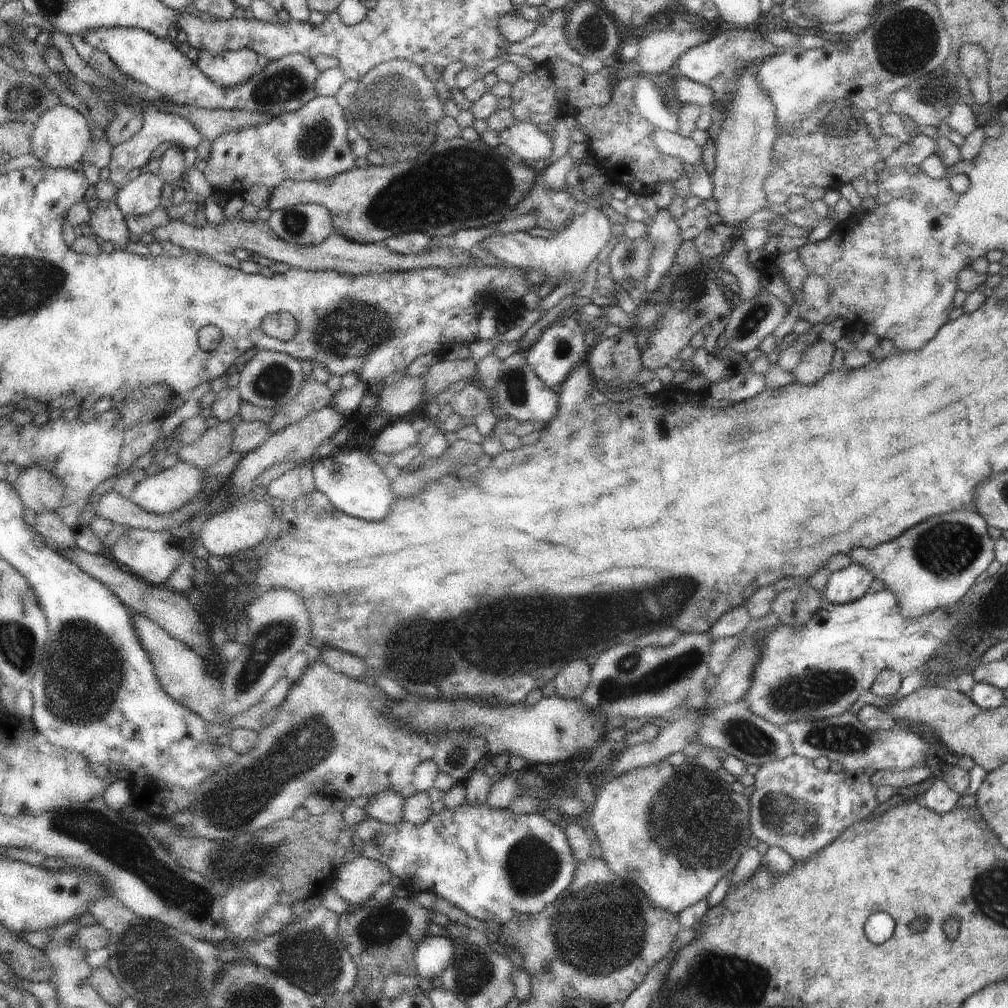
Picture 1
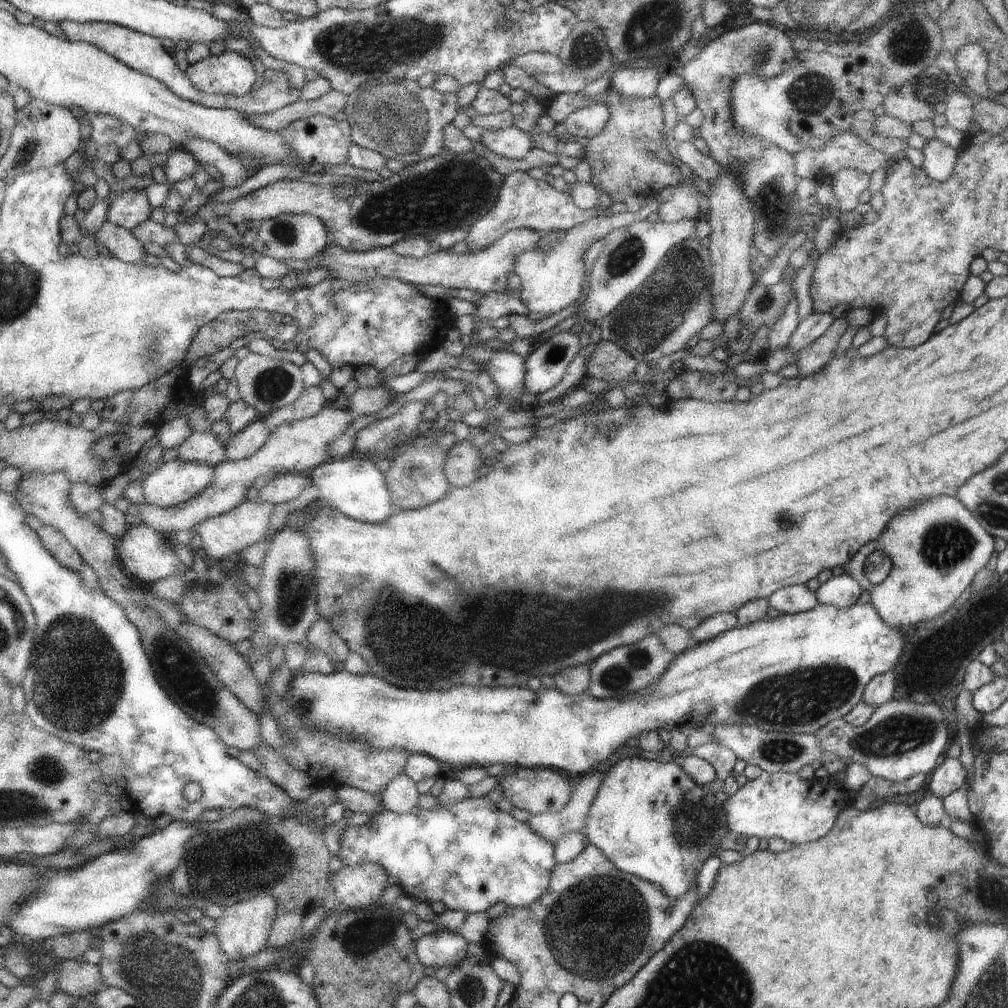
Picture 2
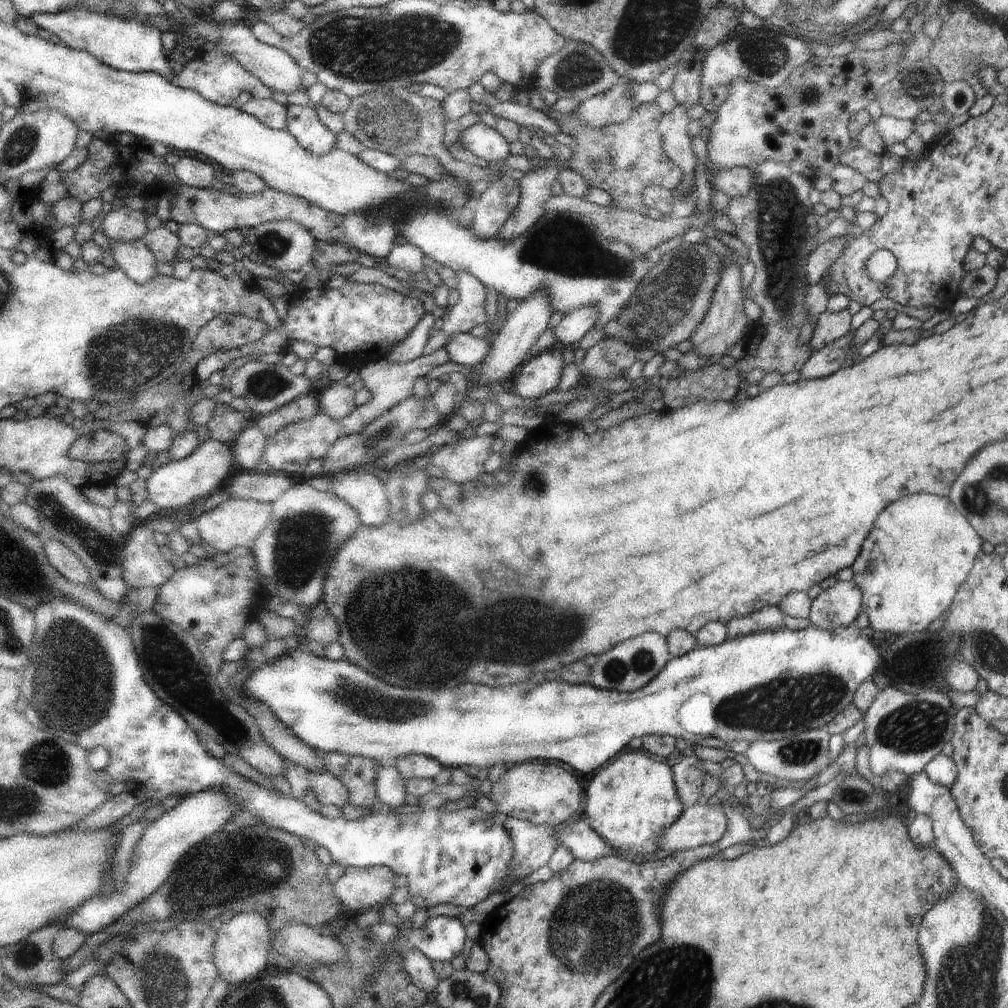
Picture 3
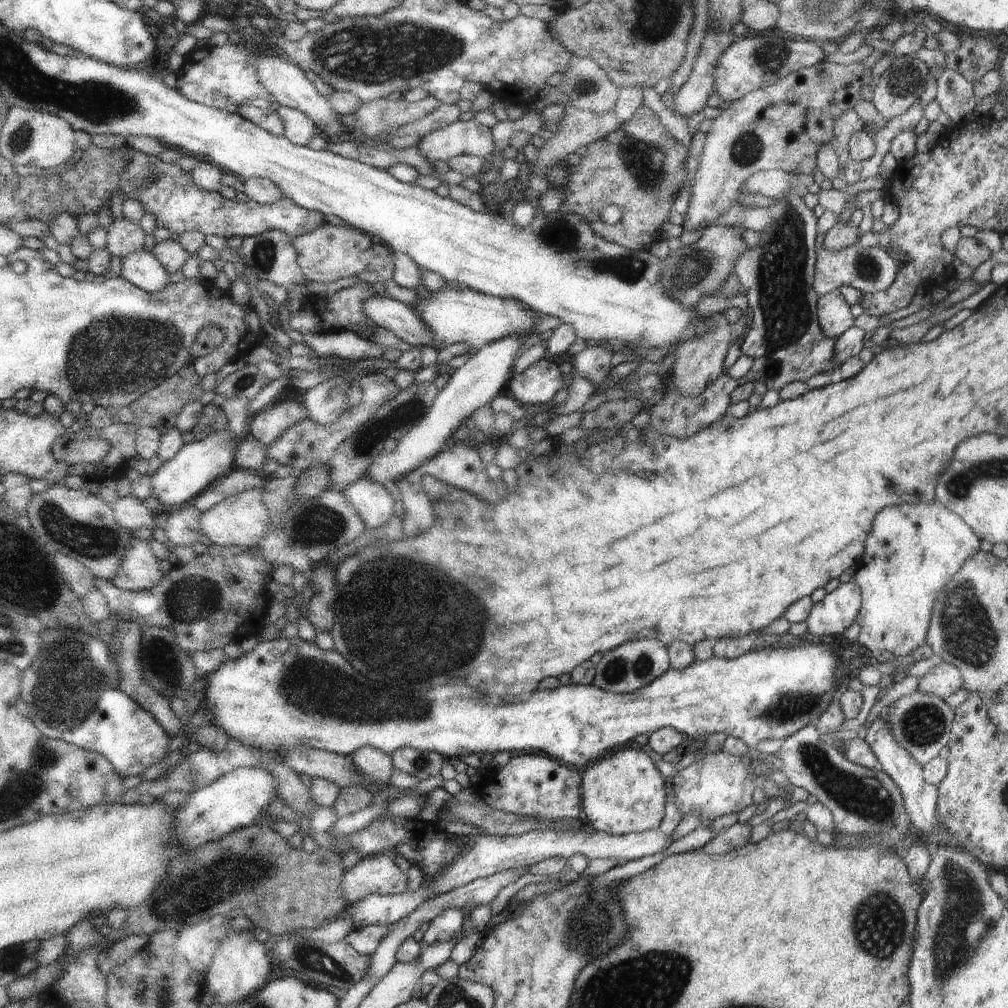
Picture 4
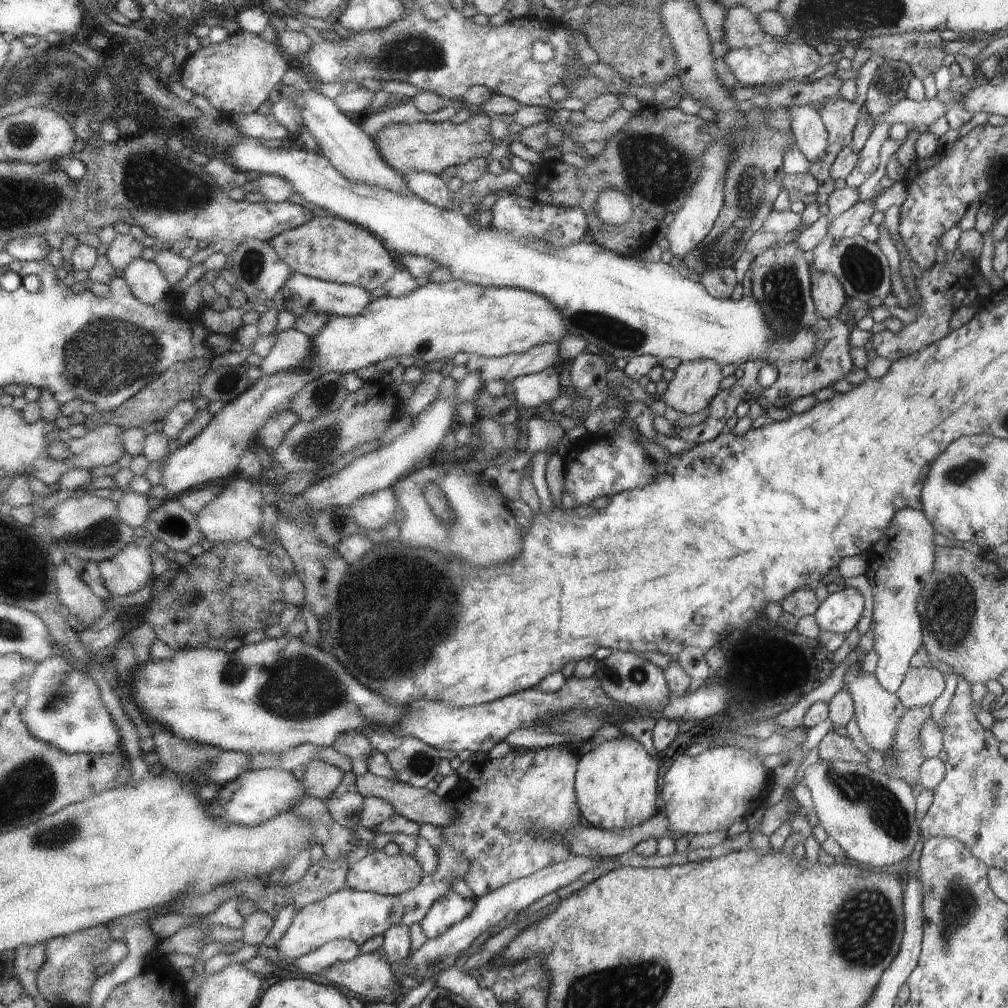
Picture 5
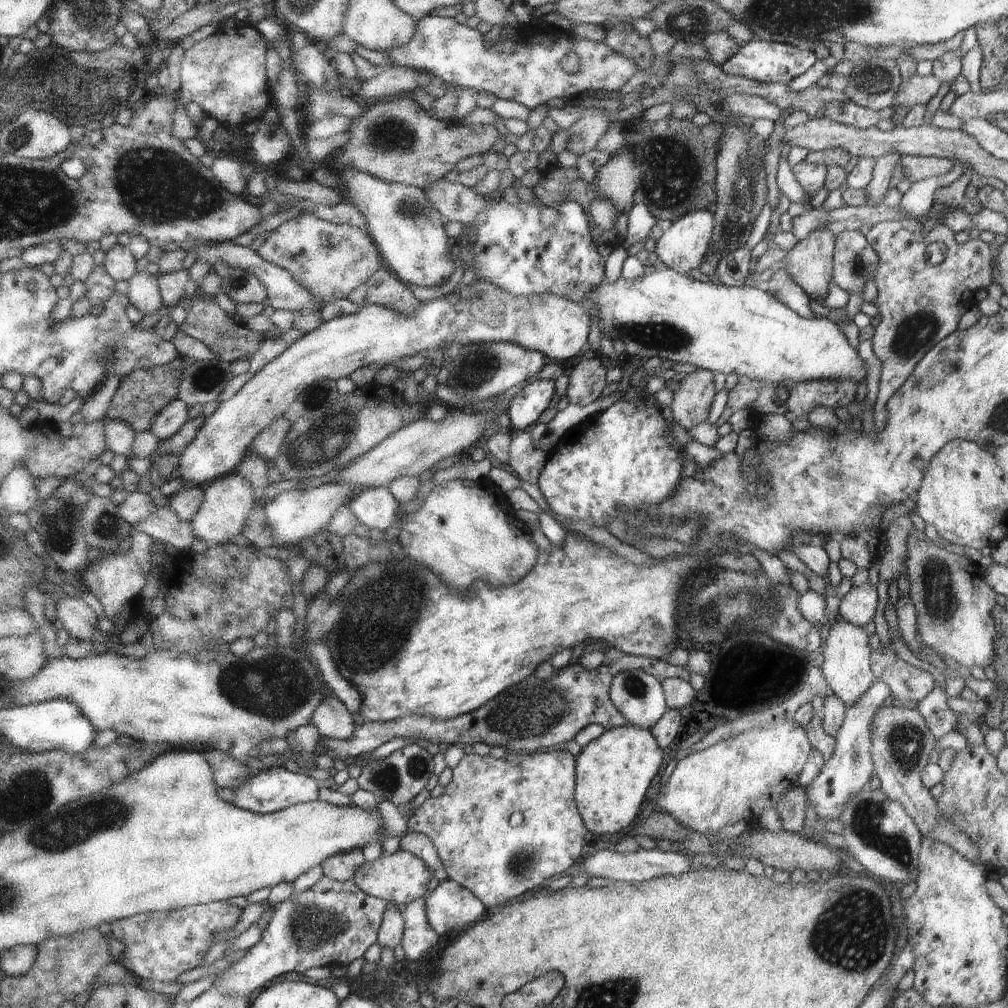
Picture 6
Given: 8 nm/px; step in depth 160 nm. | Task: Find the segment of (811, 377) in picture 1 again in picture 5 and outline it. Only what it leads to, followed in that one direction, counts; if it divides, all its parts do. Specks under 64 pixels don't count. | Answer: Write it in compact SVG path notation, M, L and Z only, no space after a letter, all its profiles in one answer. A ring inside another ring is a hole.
M809 261L811 266L811 297L817 311L820 315L825 317L844 317L841 310L844 304L847 302L848 297L846 296L845 290L842 288L840 281L833 275L812 266L812 262Z

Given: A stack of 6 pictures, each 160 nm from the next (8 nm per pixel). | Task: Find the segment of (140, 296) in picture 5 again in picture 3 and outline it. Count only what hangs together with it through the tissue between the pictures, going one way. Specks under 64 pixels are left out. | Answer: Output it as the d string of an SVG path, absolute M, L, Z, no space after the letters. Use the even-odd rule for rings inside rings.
M110 240L110 252L118 268L138 284L150 282L157 274L156 258L142 241Z

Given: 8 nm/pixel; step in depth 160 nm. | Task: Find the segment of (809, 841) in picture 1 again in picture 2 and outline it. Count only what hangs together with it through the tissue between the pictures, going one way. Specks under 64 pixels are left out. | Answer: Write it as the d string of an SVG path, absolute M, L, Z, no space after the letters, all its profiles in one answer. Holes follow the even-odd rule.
M763 771L756 780L749 780L740 788L732 798L728 798L722 804L724 810L724 822L726 828L730 832L738 834L738 836L756 836L758 839L782 838L788 844L793 846L806 844L808 842L816 842L826 836L834 824L838 814L851 805L846 802L844 798L848 796L848 788L840 785L838 780L834 780L832 775L824 778L802 779L798 772L776 772L776 774L769 774Z

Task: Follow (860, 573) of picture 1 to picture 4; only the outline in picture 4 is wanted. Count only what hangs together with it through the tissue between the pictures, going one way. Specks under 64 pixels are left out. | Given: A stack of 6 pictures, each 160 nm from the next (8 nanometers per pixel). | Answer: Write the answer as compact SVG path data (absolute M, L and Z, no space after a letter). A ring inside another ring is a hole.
M850 580L841 583L833 592L826 593L825 597L813 604L808 618L807 632L813 636L826 637L840 636L846 628L852 626L861 612L860 587Z

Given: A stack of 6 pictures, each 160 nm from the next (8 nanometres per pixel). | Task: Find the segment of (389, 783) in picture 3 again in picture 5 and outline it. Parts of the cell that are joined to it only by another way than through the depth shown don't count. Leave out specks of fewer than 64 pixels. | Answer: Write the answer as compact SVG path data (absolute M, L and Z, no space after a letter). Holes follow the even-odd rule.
M357 730L343 732L337 736L333 747L351 758L354 776L359 777L367 773L367 760L374 748L366 735Z

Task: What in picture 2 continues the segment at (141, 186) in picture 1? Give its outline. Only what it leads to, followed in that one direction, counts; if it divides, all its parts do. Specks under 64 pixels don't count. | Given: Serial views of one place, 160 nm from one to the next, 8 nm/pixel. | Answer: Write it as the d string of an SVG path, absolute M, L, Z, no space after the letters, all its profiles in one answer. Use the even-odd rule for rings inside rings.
M130 188L113 197L106 219L112 224L118 224L132 231L138 227L138 224L143 224L151 218L150 214L152 214L152 208L148 204L146 192L138 188Z

